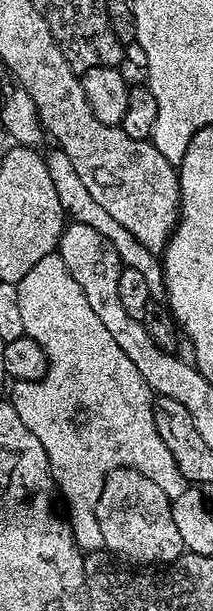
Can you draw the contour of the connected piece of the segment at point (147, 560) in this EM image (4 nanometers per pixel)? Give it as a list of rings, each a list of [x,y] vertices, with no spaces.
[[[113,469],[105,476],[105,482],[101,484],[95,524],[102,532],[104,548],[114,558],[122,557],[125,560],[122,562],[132,563],[137,567],[145,567],[141,565],[164,567],[176,561],[182,553],[186,552],[184,541],[180,538],[178,528],[175,527],[175,519],[172,518],[170,497],[163,495],[162,489],[151,479],[147,479],[147,475],[143,475],[138,469]]]

